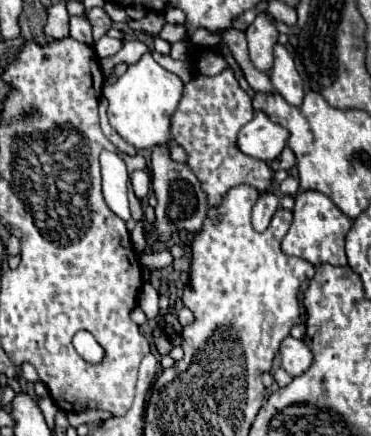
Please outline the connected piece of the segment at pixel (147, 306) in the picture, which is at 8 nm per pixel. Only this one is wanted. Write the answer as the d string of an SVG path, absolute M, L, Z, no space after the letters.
M148 279L148 283L142 285L138 307L146 313L148 319L154 319L158 315L158 291L154 289L154 285L152 285L150 279Z

